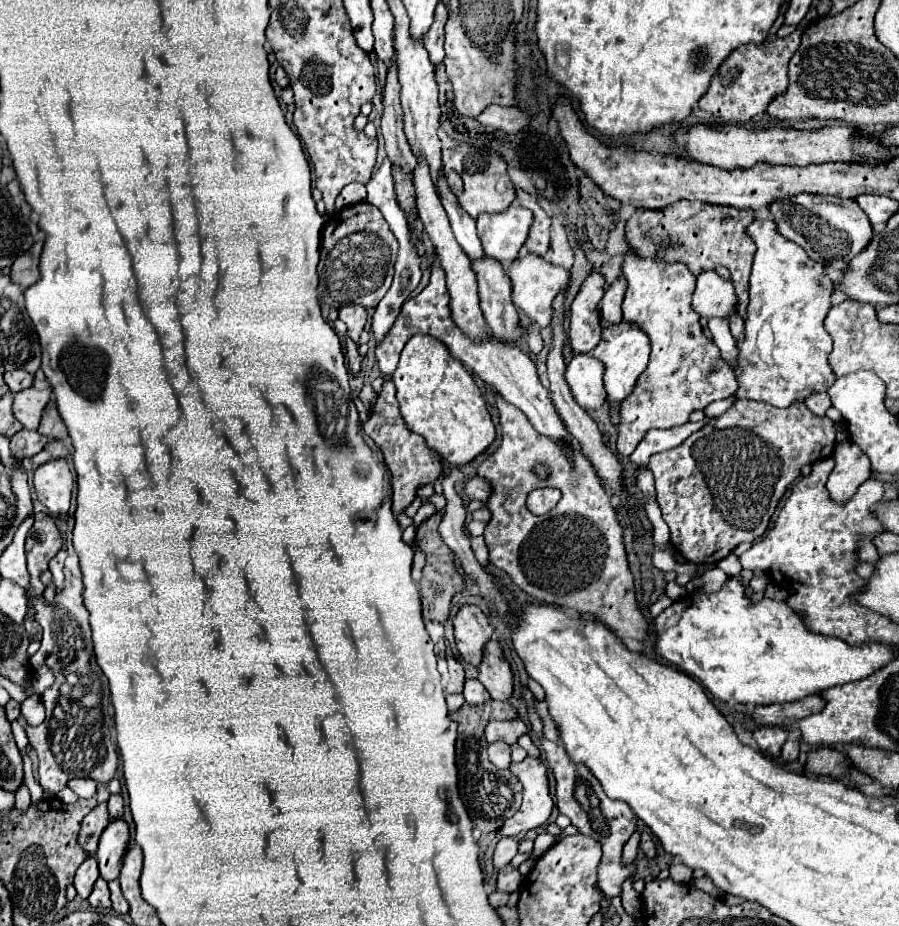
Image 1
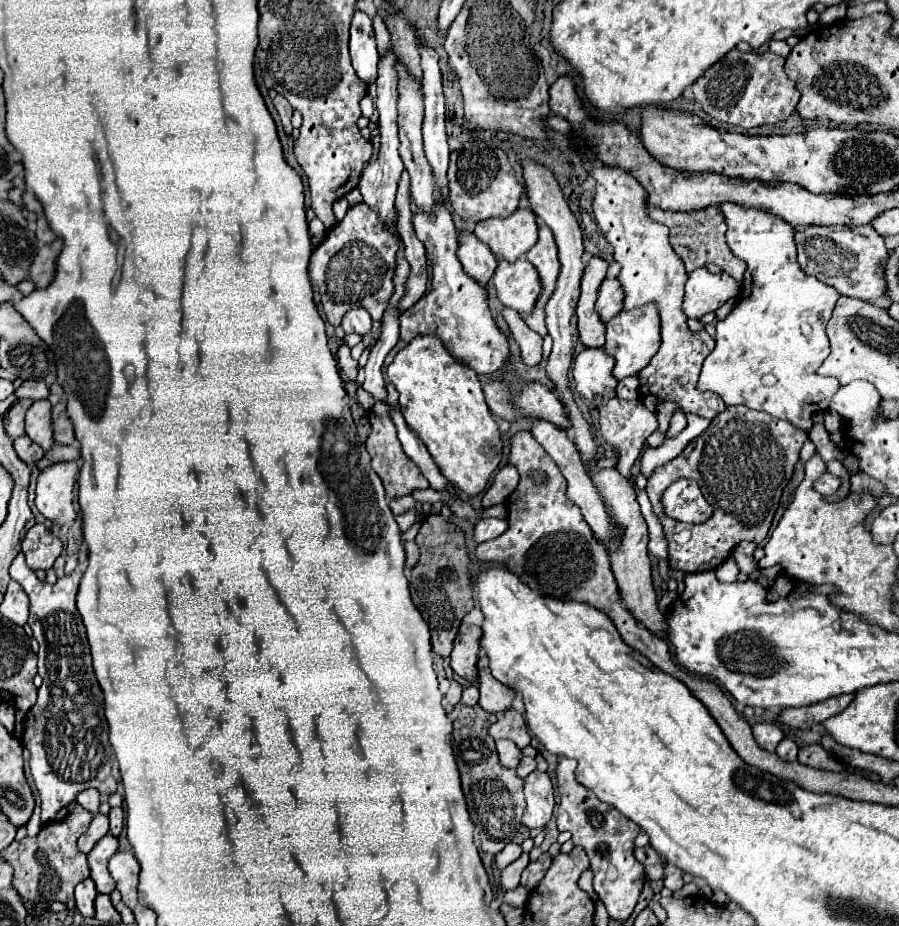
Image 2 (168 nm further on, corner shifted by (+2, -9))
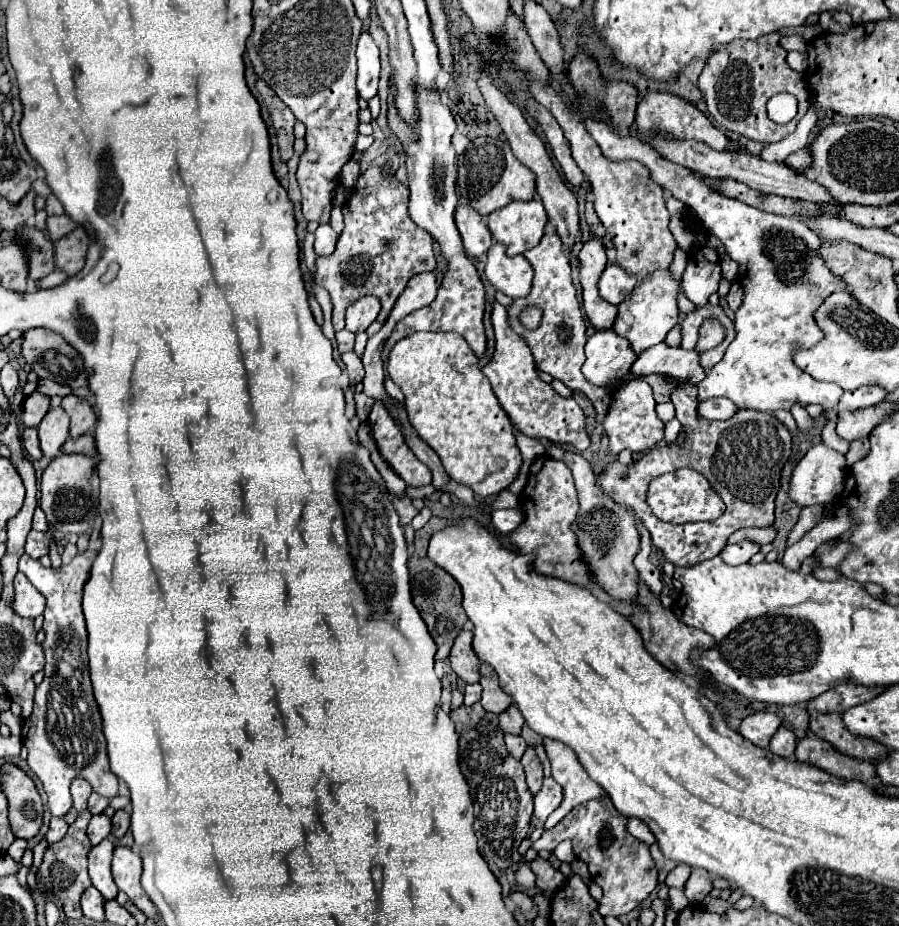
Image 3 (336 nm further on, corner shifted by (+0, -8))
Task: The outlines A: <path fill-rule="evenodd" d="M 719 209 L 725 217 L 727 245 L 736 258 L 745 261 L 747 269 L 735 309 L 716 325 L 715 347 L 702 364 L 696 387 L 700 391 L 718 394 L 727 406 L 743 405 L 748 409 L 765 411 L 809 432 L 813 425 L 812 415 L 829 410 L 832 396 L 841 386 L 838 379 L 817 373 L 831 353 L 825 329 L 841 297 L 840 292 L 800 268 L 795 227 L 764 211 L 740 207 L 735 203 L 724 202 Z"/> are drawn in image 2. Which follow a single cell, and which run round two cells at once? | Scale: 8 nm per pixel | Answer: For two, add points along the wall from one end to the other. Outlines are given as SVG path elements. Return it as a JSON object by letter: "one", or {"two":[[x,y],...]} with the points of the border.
{"A":"one"}

